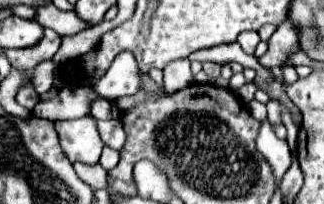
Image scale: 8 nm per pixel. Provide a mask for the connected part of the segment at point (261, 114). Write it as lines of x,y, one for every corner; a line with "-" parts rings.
253,99
250,102
246,103
246,106
250,112
250,114
259,121
263,121
267,119
267,110
266,106
261,102

